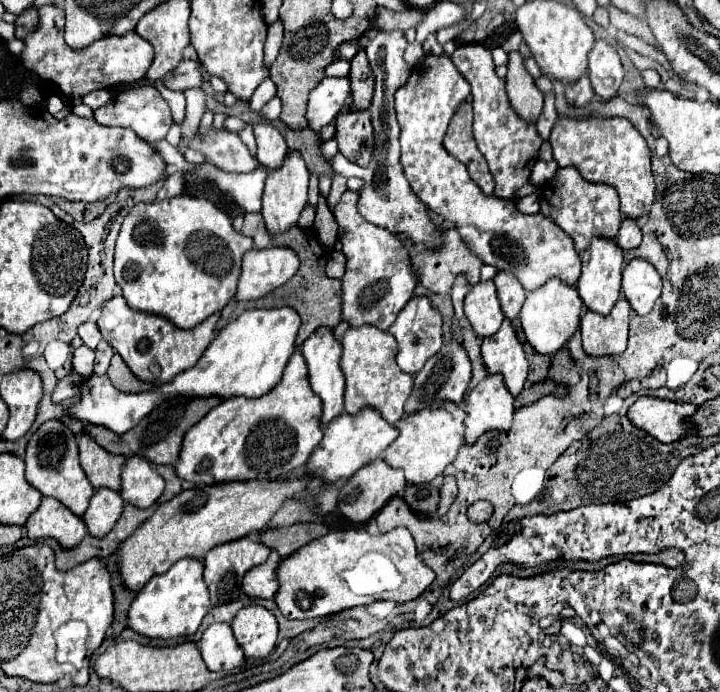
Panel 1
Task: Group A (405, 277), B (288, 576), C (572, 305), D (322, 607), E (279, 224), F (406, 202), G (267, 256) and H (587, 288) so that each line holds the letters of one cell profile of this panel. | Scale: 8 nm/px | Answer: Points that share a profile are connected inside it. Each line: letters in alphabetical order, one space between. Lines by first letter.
A
B D
C
E
F
G
H

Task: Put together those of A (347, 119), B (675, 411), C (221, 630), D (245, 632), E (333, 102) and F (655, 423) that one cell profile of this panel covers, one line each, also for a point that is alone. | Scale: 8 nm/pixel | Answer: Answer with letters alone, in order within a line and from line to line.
A
B F
C
D
E

